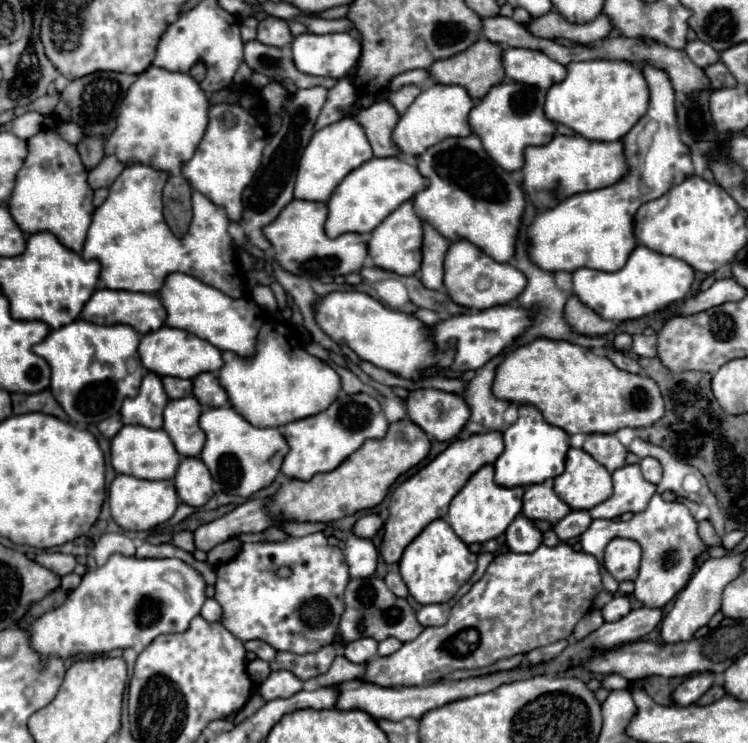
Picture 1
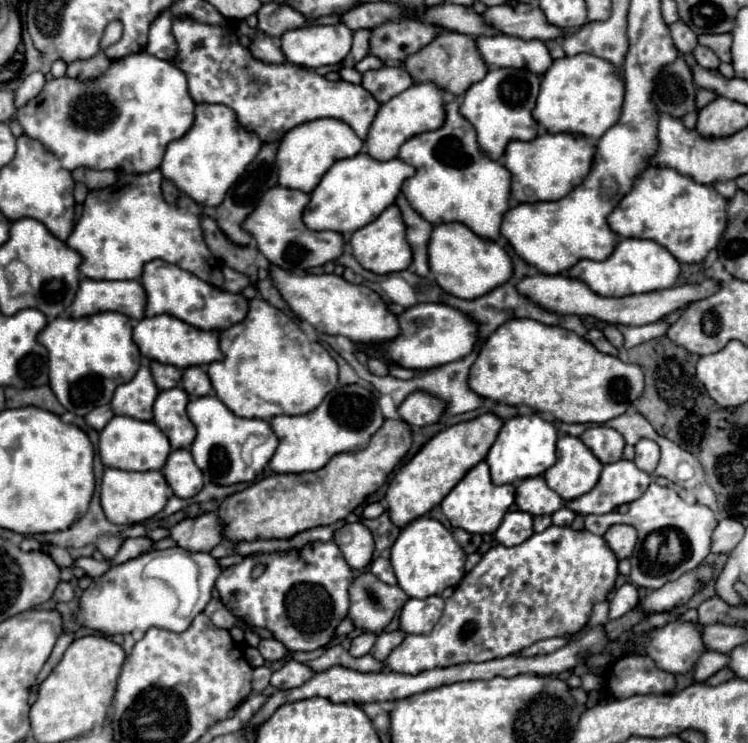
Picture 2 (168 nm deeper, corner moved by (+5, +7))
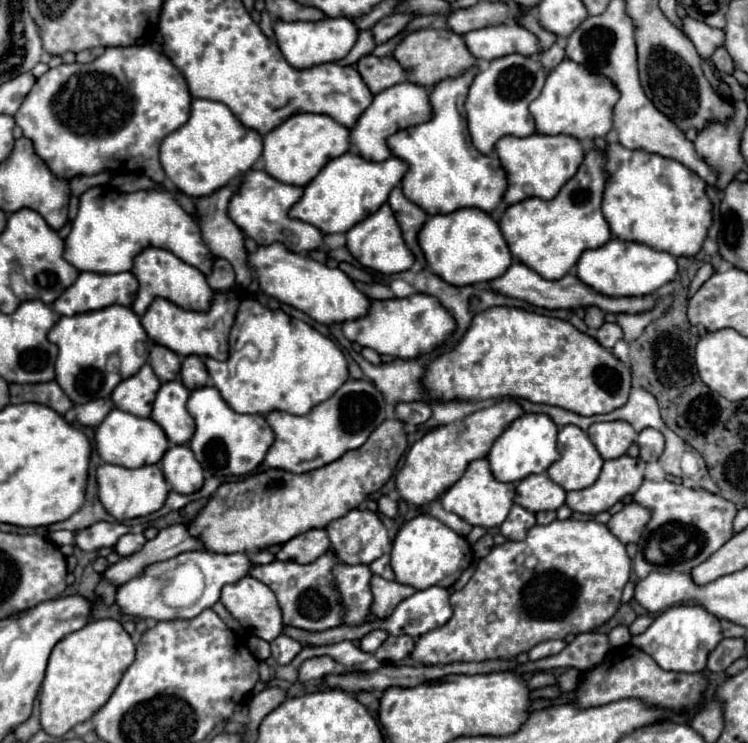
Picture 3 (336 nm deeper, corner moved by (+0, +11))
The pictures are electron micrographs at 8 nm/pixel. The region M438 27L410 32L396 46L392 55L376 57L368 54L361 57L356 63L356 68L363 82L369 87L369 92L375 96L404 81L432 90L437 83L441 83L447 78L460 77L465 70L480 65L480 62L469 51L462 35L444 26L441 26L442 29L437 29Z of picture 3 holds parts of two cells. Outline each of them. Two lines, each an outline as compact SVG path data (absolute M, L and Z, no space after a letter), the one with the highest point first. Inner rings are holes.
M441 26L423 28L410 32L396 46L392 53L398 64L405 69L407 81L421 85L427 90L432 90L434 85L445 81L447 78L460 77L465 70L480 65L480 62L469 51L462 35Z
M368 54L361 57L356 66L357 72L373 96L393 87L393 85L407 81L405 69L398 64L398 61L391 54L386 55L386 57Z

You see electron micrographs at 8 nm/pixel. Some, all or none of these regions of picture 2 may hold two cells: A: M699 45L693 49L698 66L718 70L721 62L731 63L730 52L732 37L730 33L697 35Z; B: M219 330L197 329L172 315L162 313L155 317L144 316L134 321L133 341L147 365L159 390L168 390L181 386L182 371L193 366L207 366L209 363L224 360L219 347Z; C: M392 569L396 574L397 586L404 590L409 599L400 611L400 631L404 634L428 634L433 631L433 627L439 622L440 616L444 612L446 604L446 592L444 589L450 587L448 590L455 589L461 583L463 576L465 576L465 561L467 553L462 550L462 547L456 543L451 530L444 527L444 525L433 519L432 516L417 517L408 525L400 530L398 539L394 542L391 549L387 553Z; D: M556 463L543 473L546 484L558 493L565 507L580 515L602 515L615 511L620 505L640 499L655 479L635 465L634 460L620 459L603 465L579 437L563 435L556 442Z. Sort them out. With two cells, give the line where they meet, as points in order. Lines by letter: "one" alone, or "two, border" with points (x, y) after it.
A: two, border (699, 45), (702, 44), (709, 48), (721, 61)
B: two, border (148, 361), (151, 359), (158, 360), (161, 363), (173, 364), (183, 369)
C: two, border (443, 596), (436, 594), (424, 598), (409, 598)
D: two, border (603, 465), (594, 486), (580, 496), (565, 502)

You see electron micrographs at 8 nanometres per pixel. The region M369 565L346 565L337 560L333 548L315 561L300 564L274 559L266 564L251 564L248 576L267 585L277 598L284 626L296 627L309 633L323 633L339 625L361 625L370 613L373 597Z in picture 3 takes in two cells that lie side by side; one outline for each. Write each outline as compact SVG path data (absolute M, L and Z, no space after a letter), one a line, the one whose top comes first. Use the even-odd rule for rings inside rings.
M329 548L318 559L307 564L278 559L266 564L251 564L248 576L261 581L273 591L284 626L309 633L323 633L344 624L345 606L333 577L333 567L337 564L336 553L333 548Z
M338 562L333 567L337 591L345 606L344 624L361 625L370 613L370 605L373 601L370 580L373 575L369 565L346 565Z

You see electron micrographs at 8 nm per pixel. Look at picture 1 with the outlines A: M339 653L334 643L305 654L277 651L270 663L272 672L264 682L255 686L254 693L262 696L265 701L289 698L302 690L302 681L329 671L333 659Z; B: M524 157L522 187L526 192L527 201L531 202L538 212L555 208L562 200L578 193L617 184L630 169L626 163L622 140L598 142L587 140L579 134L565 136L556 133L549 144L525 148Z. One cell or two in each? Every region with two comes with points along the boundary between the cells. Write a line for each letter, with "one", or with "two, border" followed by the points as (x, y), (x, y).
A: two, border (272, 671), (287, 669), (301, 681)
B: one

